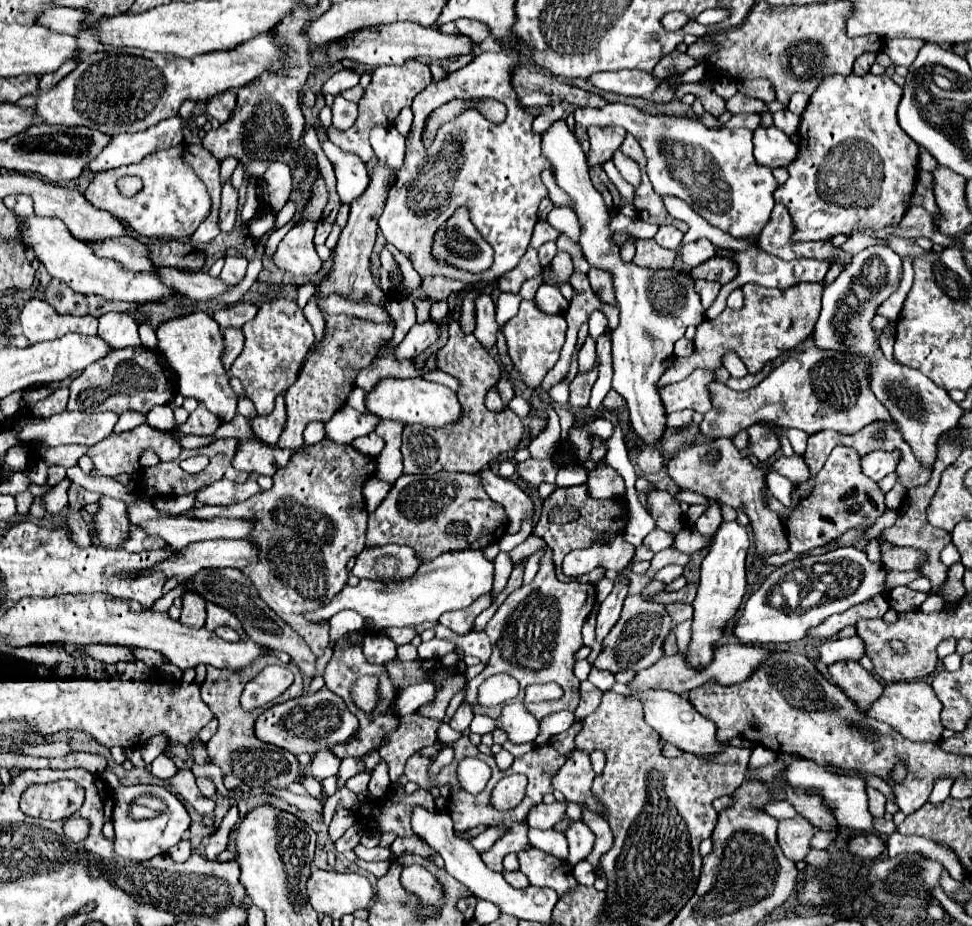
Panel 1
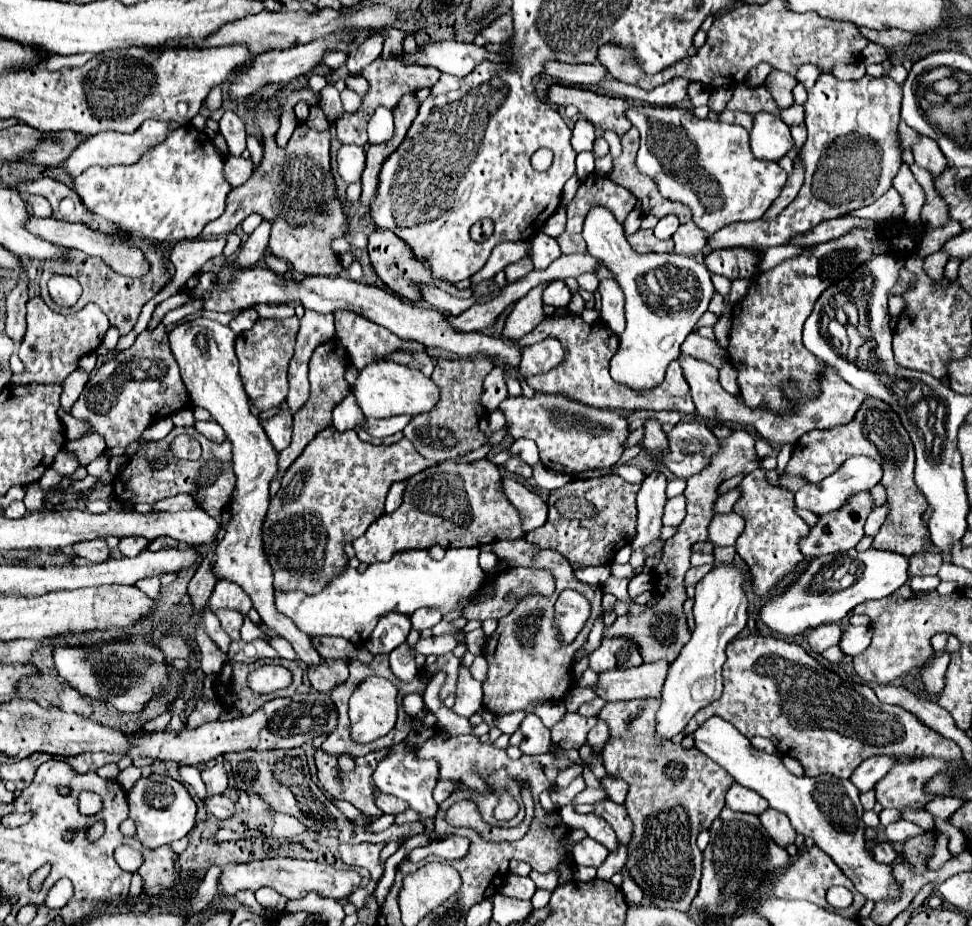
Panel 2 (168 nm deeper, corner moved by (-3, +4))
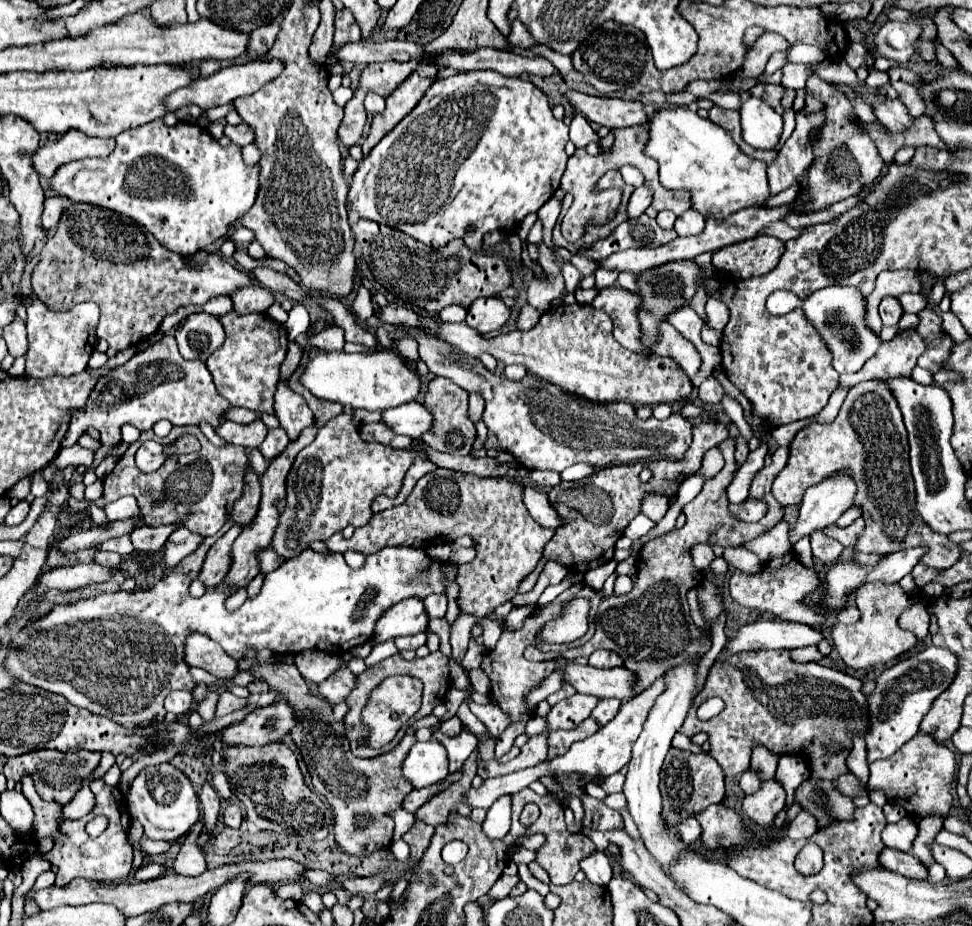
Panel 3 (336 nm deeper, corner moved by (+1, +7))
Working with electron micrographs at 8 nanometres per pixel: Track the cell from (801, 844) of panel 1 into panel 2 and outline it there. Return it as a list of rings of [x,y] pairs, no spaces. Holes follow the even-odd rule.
[[[767,809],[765,813],[759,815],[763,827],[769,831],[769,835],[775,839],[775,843],[779,847],[787,847],[787,845],[793,845],[795,843],[795,837],[797,837],[797,831],[791,827],[787,815],[783,815],[781,811],[775,811],[775,809]]]

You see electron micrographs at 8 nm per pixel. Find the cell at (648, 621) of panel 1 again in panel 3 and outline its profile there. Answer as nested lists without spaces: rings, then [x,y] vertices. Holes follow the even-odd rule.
[[[607,650],[593,652],[587,662],[589,662],[589,666],[595,666],[595,668],[615,668],[615,666],[623,666],[623,660],[615,652],[607,652]]]

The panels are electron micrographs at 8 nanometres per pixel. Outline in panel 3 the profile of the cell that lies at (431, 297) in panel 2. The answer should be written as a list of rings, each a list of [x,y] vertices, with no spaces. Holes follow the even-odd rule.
[[[451,306],[451,310],[443,310],[443,314],[439,314],[443,318],[443,322],[463,322],[465,320],[467,310],[461,306]]]

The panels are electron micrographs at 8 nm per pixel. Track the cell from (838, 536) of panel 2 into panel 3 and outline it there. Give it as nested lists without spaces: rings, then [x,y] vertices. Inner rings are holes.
[[[823,530],[815,532],[815,536],[811,536],[811,548],[813,548],[813,558],[817,558],[823,564],[831,564],[839,558],[839,554],[843,552],[843,546],[837,540],[831,540],[823,534]]]

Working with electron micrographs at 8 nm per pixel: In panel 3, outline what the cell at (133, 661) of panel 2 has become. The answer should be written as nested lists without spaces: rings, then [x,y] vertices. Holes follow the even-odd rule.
[[[385,546],[375,554],[365,556],[365,564],[353,570],[343,560],[343,554],[319,554],[315,550],[303,550],[299,556],[285,560],[277,570],[265,576],[265,582],[255,598],[247,598],[237,610],[227,610],[225,600],[229,592],[223,588],[207,590],[201,598],[189,594],[191,578],[187,574],[167,574],[155,586],[143,592],[111,592],[97,594],[73,604],[57,604],[49,614],[27,622],[23,636],[13,640],[19,656],[15,660],[5,658],[3,668],[13,676],[13,682],[33,684],[37,688],[63,694],[73,706],[85,708],[93,714],[107,716],[125,728],[137,728],[145,724],[161,724],[165,718],[163,700],[173,690],[195,690],[189,666],[185,662],[185,638],[193,632],[209,636],[213,642],[233,658],[239,660],[247,650],[269,648],[273,654],[299,654],[303,650],[323,650],[333,654],[345,654],[349,648],[365,644],[375,632],[377,620],[403,598],[445,592],[443,578],[455,578],[457,566],[435,562],[425,550],[407,546]],[[367,588],[375,588],[377,596],[365,610],[363,620],[353,620],[355,606]]]

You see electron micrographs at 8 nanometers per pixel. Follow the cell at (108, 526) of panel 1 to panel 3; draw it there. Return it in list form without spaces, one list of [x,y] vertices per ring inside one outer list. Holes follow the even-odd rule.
[[[167,524],[167,526],[149,527],[143,526],[136,528],[131,532],[131,542],[135,550],[147,552],[147,554],[157,554],[163,550],[167,538],[179,528],[179,524]]]

